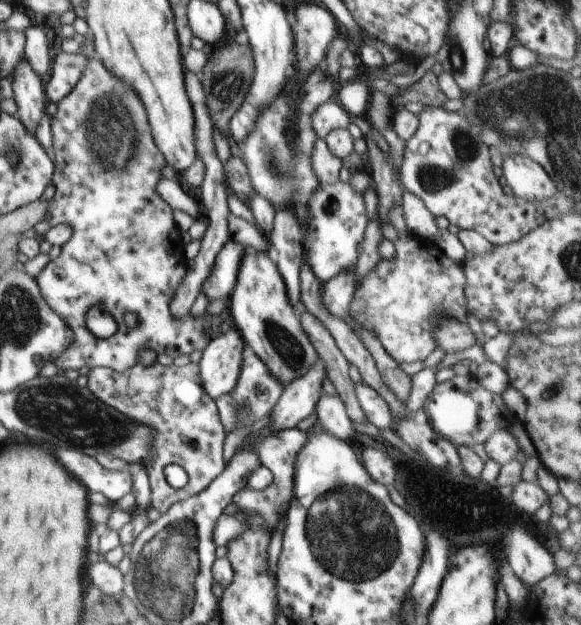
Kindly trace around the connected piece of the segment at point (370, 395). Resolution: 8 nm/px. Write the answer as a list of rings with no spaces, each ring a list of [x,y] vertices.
[[[355,383],[355,394],[367,423],[371,423],[379,429],[392,425],[391,409],[381,394],[365,383]]]

